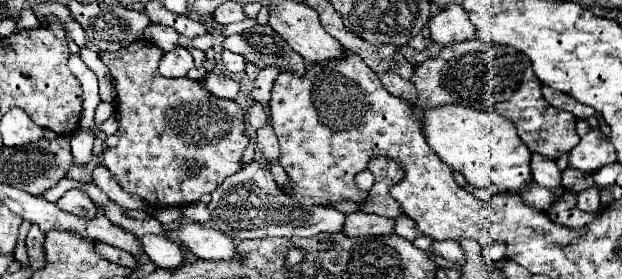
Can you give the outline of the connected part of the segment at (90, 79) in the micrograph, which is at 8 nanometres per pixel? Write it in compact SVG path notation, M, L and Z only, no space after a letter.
M71 54L69 68L79 78L83 90L83 118L81 118L81 128L93 132L95 130L93 112L95 112L97 104L101 102L97 76L85 66L85 62L81 60L81 56L77 56L77 54Z

